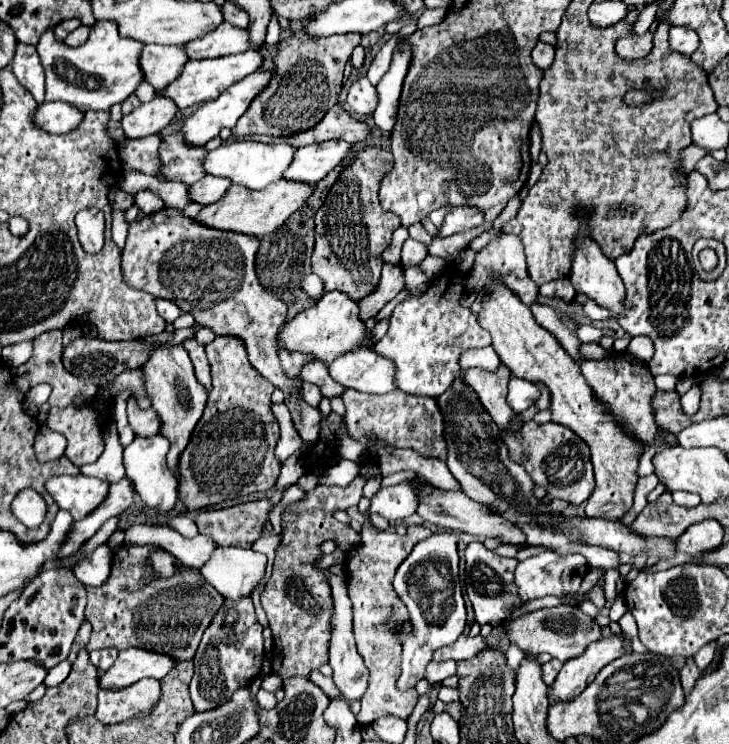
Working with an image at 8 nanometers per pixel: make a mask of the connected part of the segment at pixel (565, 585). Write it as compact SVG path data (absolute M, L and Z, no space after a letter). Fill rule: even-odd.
M543 552L537 556L531 556L517 564L515 568L515 586L519 600L535 600L543 596L563 596L563 592L575 592L579 588L583 576L587 572L587 562L583 556L559 556L555 552Z

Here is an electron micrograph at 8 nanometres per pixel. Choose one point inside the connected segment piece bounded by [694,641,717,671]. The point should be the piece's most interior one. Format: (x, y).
(704, 657)

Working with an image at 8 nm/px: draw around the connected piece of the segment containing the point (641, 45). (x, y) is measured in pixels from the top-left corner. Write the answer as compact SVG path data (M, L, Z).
M645 32L643 36L637 36L637 34L627 34L627 36L621 36L617 42L615 42L615 52L623 58L623 60L635 60L635 58L645 58L651 50L651 40L653 40L653 34L651 32Z

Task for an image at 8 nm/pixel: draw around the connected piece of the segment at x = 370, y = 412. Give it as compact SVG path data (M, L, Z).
M345 390L343 402L347 408L345 422L347 430L353 438L357 438L365 448L367 440L363 432L371 432L379 436L379 440L387 440L387 444L395 444L395 448L415 448L423 452L423 456L439 456L441 460L447 458L447 442L443 440L443 416L435 398L427 396L407 396L403 392L389 392L389 394L363 394L355 390Z

